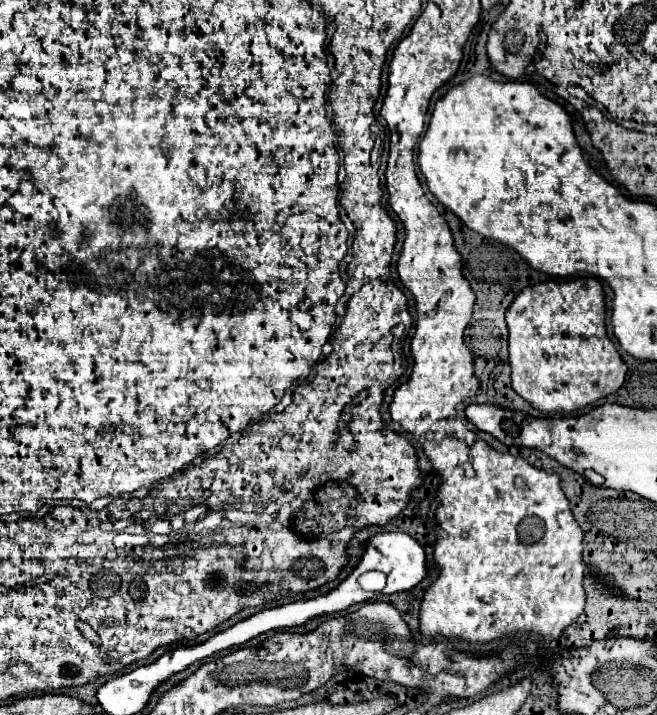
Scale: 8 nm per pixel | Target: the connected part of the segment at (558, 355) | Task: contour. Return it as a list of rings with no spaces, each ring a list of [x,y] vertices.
[[[576,278],[570,282],[548,280],[524,288],[506,312],[512,388],[536,410],[544,412],[574,412],[616,392],[624,384],[628,368],[606,334],[604,318],[604,290],[596,278]]]

